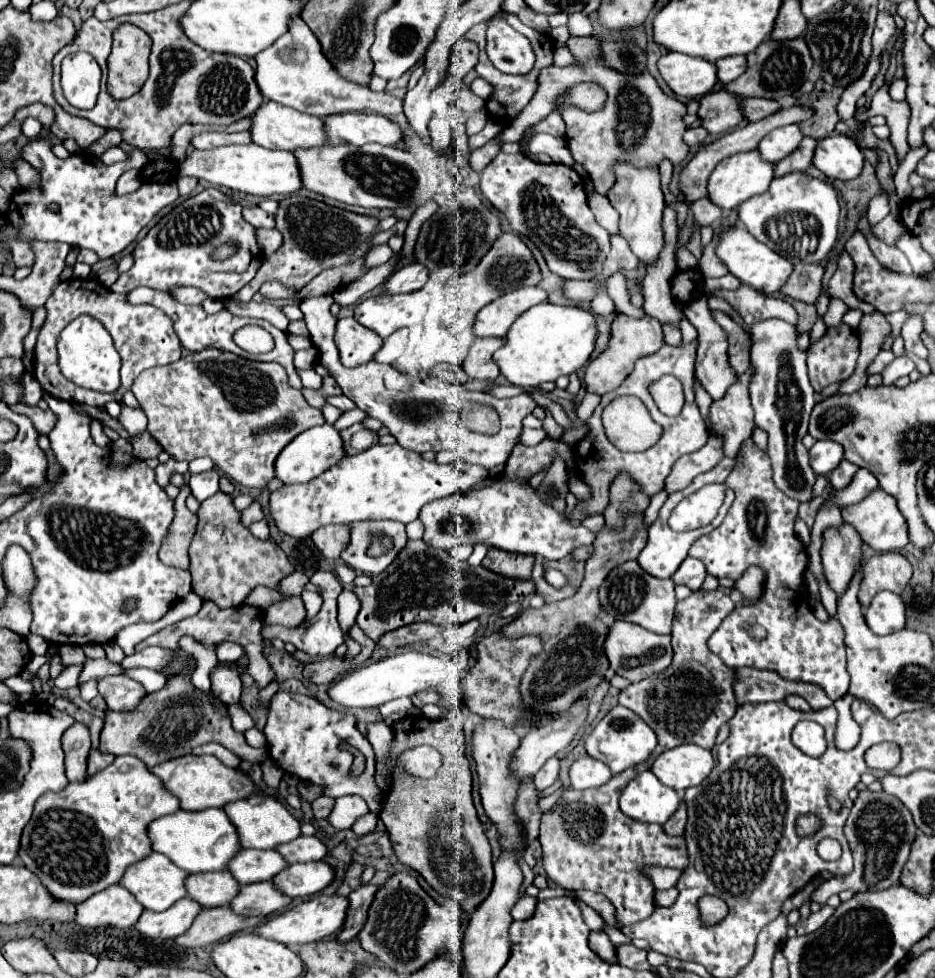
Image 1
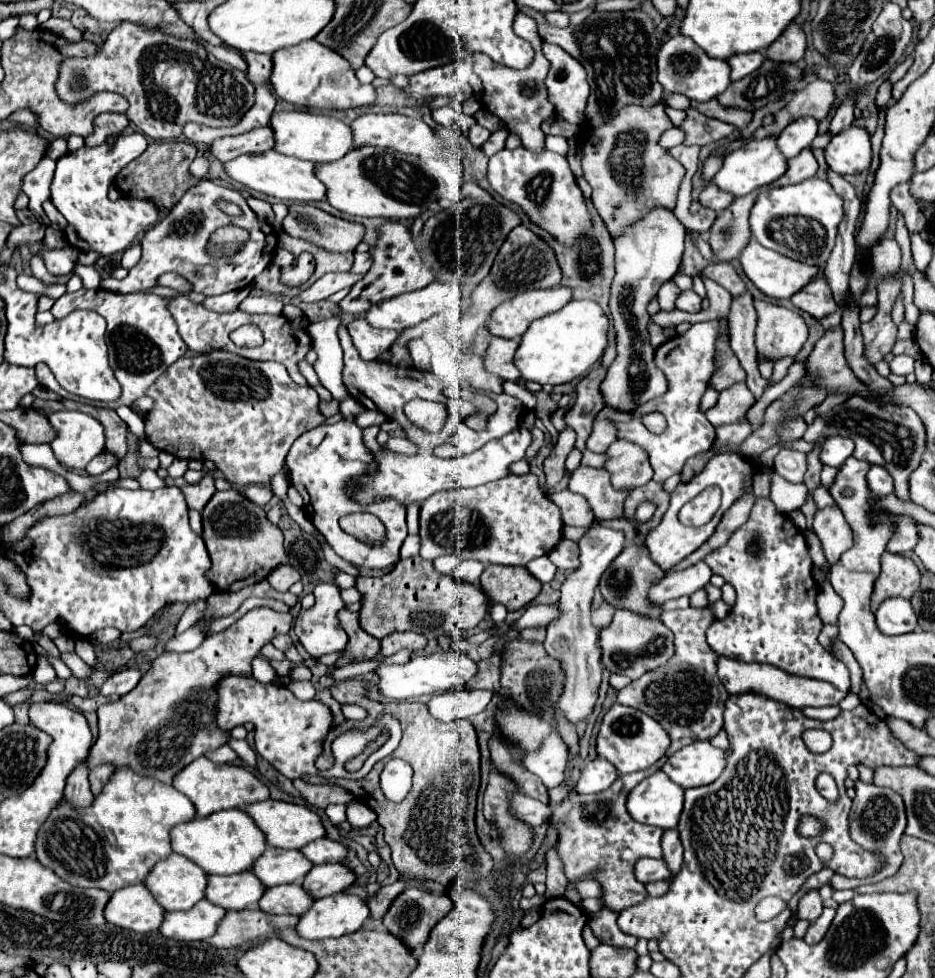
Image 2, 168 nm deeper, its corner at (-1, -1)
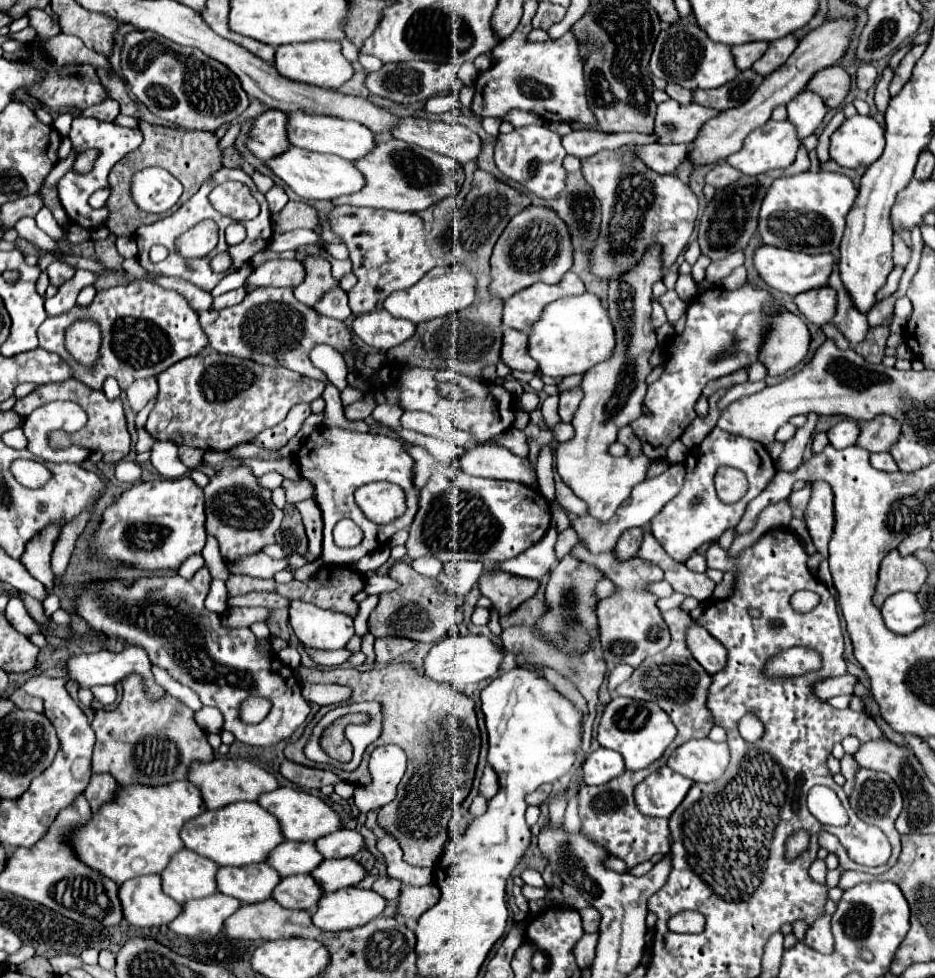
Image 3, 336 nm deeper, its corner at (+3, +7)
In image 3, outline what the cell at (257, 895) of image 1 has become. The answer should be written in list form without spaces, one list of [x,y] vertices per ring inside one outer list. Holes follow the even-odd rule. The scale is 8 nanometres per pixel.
[[[297,875],[297,877],[283,877],[273,889],[273,899],[289,909],[315,909],[317,901],[321,899],[323,891],[313,881],[311,875]]]

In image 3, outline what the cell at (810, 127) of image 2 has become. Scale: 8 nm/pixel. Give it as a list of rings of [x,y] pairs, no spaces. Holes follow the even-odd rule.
[[[809,91],[799,93],[795,99],[787,103],[787,121],[793,123],[793,127],[797,129],[797,137],[801,139],[815,133],[825,113],[827,113],[827,107],[823,105],[823,101]]]

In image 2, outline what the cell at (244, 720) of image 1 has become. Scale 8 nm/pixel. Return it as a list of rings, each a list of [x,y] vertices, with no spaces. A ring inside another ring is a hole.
[[[255,657],[251,667],[253,667],[253,677],[255,679],[273,679],[273,677],[277,677],[271,663],[267,659],[263,659],[263,657]]]

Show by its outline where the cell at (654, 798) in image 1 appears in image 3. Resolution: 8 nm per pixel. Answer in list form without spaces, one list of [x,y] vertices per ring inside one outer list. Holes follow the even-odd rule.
[[[665,765],[659,771],[651,773],[647,779],[643,779],[641,785],[637,785],[635,805],[645,815],[671,817],[691,785],[691,779],[677,775]]]

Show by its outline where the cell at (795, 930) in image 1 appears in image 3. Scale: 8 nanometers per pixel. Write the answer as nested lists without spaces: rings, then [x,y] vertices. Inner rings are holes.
[[[821,915],[819,921],[809,925],[805,933],[805,943],[819,953],[833,953],[833,935],[831,935],[831,915]]]

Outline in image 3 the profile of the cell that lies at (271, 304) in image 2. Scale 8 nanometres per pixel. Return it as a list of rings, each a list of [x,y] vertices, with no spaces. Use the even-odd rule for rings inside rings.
[[[239,287],[239,289],[233,289],[233,291],[227,291],[219,297],[213,299],[213,309],[223,309],[223,307],[231,307],[231,305],[237,305],[243,301],[243,297],[247,295],[245,287]]]

